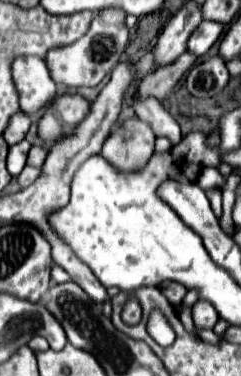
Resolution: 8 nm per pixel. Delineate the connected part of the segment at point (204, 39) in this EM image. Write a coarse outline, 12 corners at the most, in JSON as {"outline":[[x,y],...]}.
{"outline":[[201,22],[187,52],[203,56],[221,36],[223,24]]}

